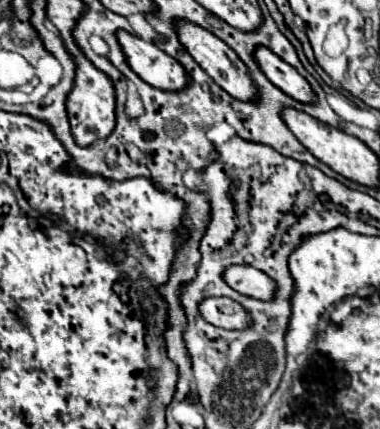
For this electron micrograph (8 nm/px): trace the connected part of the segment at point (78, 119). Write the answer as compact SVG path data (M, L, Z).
M83 51L77 53L77 61L75 61L77 69L75 72L75 80L71 97L67 97L67 113L71 113L71 131L75 133L75 141L99 141L99 139L107 139L113 131L115 131L115 89L109 77L95 69L91 65L91 61L85 57Z

